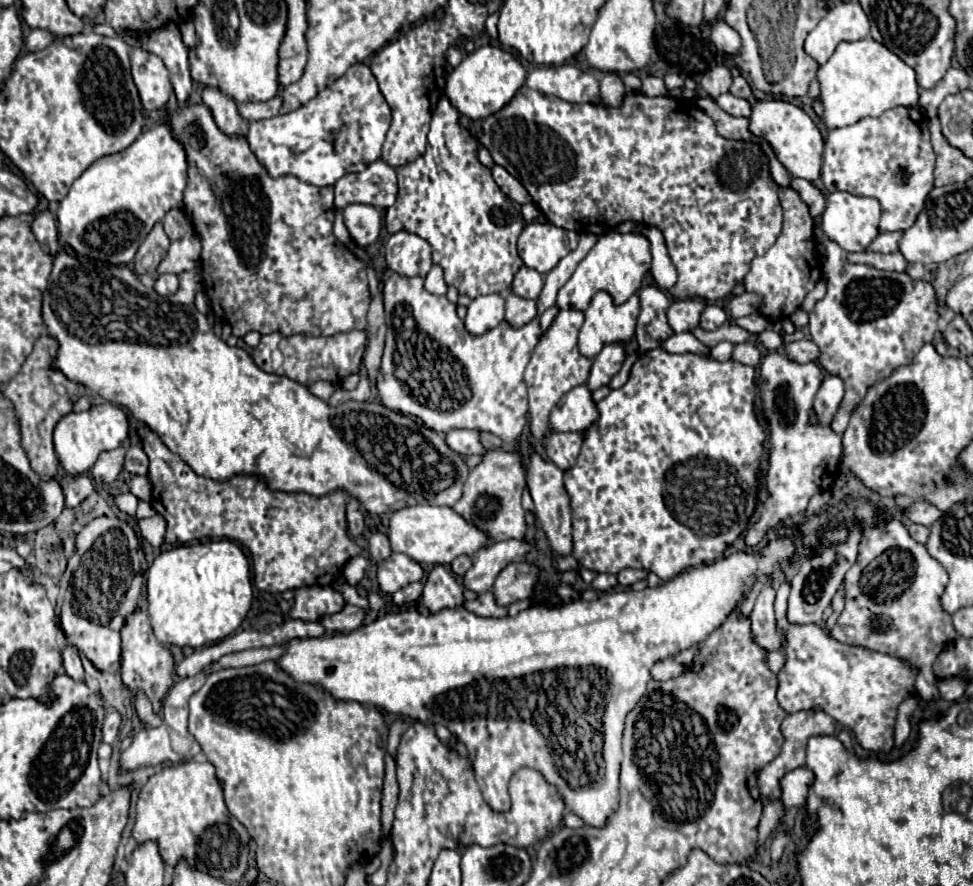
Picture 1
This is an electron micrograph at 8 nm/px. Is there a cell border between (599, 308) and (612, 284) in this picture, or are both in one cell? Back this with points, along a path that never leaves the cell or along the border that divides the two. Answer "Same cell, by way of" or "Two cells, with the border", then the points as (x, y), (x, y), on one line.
Two cells, with the border (584, 312), (590, 306), (594, 295), (600, 291), (608, 293), (612, 297), (614, 305), (617, 306), (623, 305), (632, 295), (637, 294)

